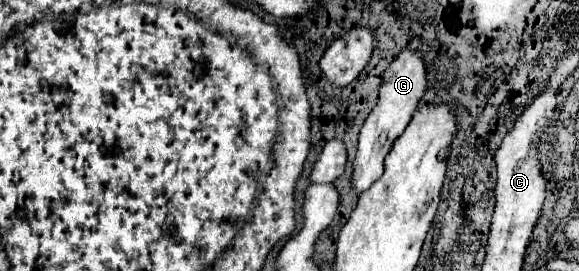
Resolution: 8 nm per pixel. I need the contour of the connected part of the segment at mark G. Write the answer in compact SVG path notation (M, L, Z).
M404 47L384 71L380 93L378 93L378 103L366 117L366 123L360 131L360 145L356 151L354 175L352 175L352 187L356 193L366 191L376 179L380 179L380 175L384 173L384 155L390 151L398 135L404 133L426 89L428 89L428 79L426 79L426 65L424 65L422 55L414 49Z

